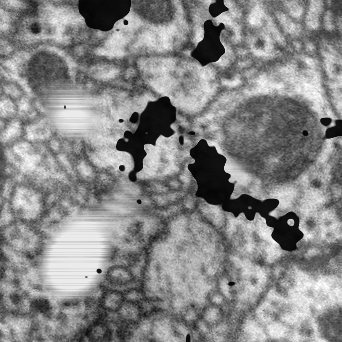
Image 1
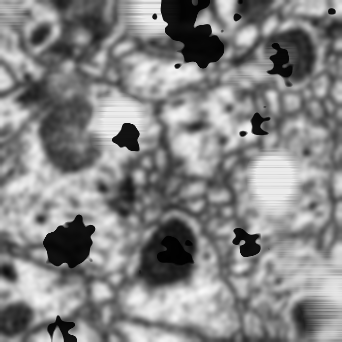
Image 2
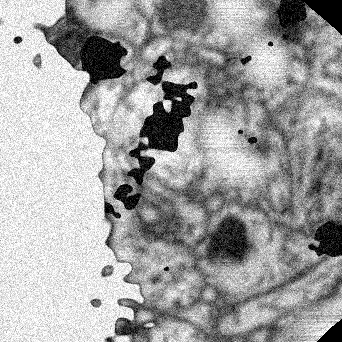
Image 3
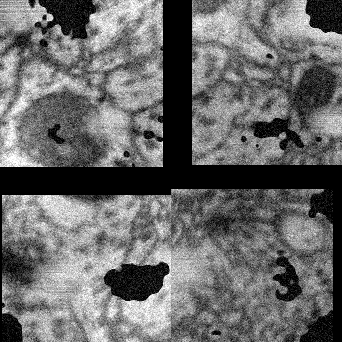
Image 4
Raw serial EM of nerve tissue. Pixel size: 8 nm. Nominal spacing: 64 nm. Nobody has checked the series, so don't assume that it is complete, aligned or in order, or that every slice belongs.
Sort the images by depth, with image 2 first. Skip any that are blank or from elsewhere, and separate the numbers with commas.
2, 3, 1, 4

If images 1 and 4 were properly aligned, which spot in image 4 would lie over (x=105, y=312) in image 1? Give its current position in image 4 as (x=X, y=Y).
(x=240, y=336)

